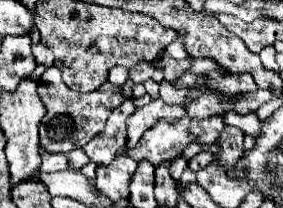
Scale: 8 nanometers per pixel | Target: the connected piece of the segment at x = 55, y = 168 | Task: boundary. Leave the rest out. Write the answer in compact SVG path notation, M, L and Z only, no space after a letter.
M43 152L43 164L39 170L41 172L61 172L61 170L71 170L71 168L69 168L69 160L65 154Z

